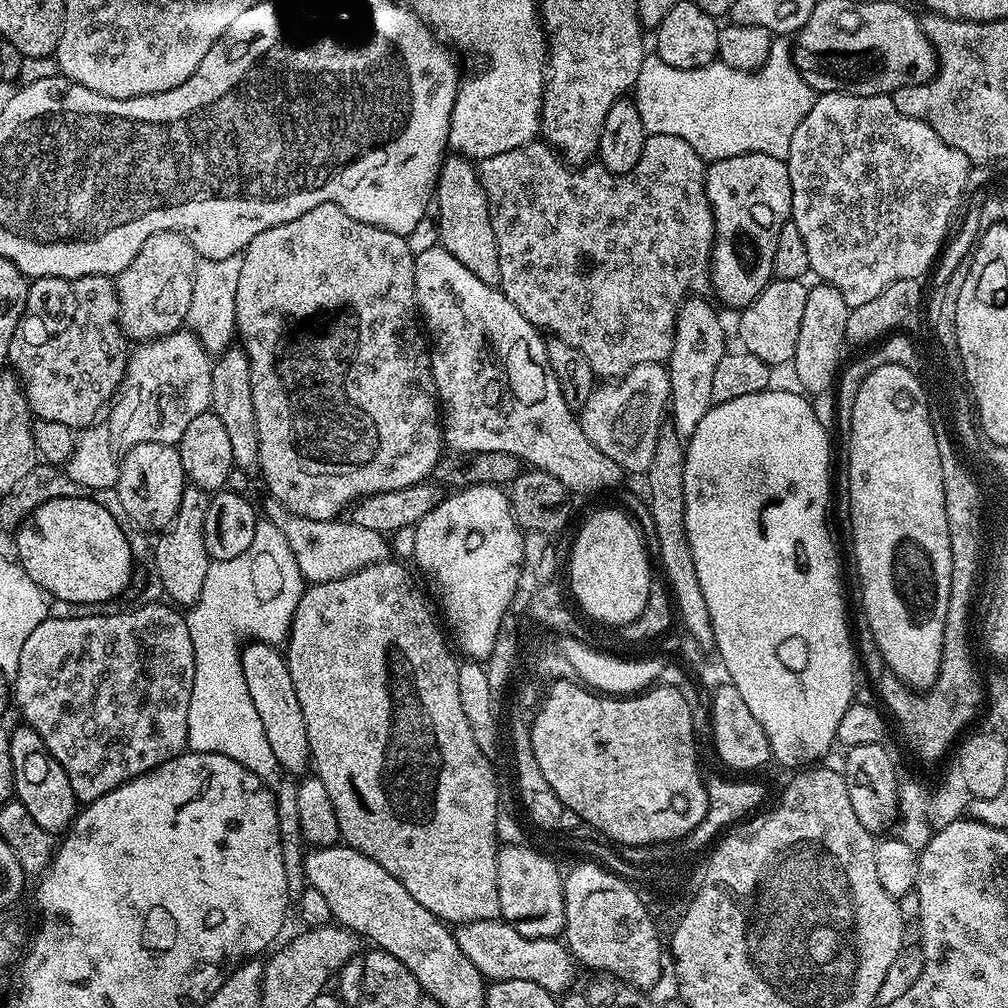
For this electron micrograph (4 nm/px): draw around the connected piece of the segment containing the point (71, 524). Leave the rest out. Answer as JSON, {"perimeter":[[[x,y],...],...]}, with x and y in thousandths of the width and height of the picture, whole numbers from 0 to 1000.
{"perimeter":[[[60,493],[43,498],[15,525],[15,555],[44,588],[65,597],[103,601],[131,573],[133,553],[121,520],[108,506],[85,493]]]}

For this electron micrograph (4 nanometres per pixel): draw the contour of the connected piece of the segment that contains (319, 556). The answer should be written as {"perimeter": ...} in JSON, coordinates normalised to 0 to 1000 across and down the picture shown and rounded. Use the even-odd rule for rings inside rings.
{"perimeter":[[[269,494],[263,496],[262,504],[260,500],[260,508],[261,511],[262,508],[266,511],[263,512],[265,519],[276,522],[276,526],[280,526],[280,534],[284,534],[284,538],[288,538],[288,550],[292,550],[292,558],[296,558],[296,565],[301,569],[303,576],[307,580],[331,577],[335,573],[346,571],[349,567],[359,565],[363,562],[378,560],[380,556],[386,555],[387,536],[380,528],[363,526],[363,522],[355,522],[345,514],[334,514],[331,516],[300,514],[288,506],[284,506],[284,502],[280,502],[280,498]]]}

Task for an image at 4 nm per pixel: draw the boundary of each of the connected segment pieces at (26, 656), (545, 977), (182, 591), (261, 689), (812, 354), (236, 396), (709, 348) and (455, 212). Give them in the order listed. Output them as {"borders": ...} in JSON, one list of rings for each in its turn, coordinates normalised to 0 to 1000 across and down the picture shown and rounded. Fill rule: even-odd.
{"borders":[[[[163,597],[141,599],[140,603],[135,603],[132,607],[111,607],[108,611],[98,609],[85,613],[46,614],[30,628],[30,633],[26,633],[22,649],[18,652],[18,665],[14,672],[15,701],[16,698],[20,701],[20,706],[24,709],[23,717],[36,725],[48,747],[59,756],[62,764],[65,764],[65,772],[69,772],[69,780],[79,796],[101,792],[101,788],[113,784],[118,778],[123,778],[150,762],[156,762],[161,756],[172,754],[187,742],[185,708],[188,708],[188,685],[192,685],[192,641],[188,638],[188,625],[183,616],[184,608]]],[[[499,912],[471,913],[465,917],[455,918],[451,922],[452,934],[474,958],[481,973],[509,972],[518,970],[526,974],[534,974],[538,982],[549,986],[559,986],[568,979],[571,972],[572,953],[563,943],[561,934],[556,931],[522,931],[510,923],[510,919],[500,916]]],[[[184,483],[181,498],[177,502],[177,510],[170,520],[158,529],[159,537],[155,536],[153,540],[153,568],[160,575],[162,590],[175,601],[188,601],[196,597],[196,589],[200,589],[200,577],[204,577],[204,565],[208,557],[204,546],[202,523],[207,495],[207,489],[201,484]]],[[[246,637],[238,648],[238,660],[248,696],[252,696],[252,704],[256,704],[260,724],[264,724],[264,736],[268,736],[268,744],[272,744],[275,759],[283,762],[287,771],[301,771],[307,765],[310,745],[304,732],[304,712],[300,712],[296,688],[292,688],[292,677],[288,677],[283,648],[270,639]]],[[[816,280],[805,283],[800,296],[799,311],[796,313],[795,326],[792,329],[792,344],[786,360],[792,382],[799,390],[809,393],[826,384],[833,367],[835,345],[839,342],[841,315],[843,307],[831,291],[829,285]]],[[[229,343],[217,350],[210,358],[208,371],[209,409],[216,411],[232,449],[232,461],[247,470],[258,463],[256,450],[256,415],[252,415],[252,387],[248,387],[248,355],[241,344]]],[[[687,294],[680,297],[676,302],[674,312],[671,313],[669,343],[666,344],[666,351],[661,359],[666,381],[665,421],[676,437],[682,437],[687,433],[688,427],[691,426],[692,419],[699,414],[699,411],[706,404],[705,378],[708,375],[709,364],[712,363],[722,347],[716,319],[698,296]]],[[[445,154],[437,167],[431,191],[431,217],[435,227],[436,245],[441,246],[470,276],[492,284],[496,280],[496,253],[490,236],[490,224],[484,207],[484,197],[476,184],[473,164],[463,155]]]]}

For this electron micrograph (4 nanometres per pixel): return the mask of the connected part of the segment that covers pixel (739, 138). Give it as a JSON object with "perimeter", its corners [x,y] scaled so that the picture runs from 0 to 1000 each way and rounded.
{"perimeter":[[[770,38],[766,42],[766,52],[757,67],[749,71],[728,69],[724,65],[707,62],[695,67],[670,67],[650,54],[639,57],[637,87],[639,83],[639,127],[644,135],[649,133],[669,133],[677,141],[685,141],[691,153],[700,161],[728,157],[736,153],[751,151],[775,157],[781,156],[784,149],[784,137],[792,129],[792,121],[800,117],[804,109],[808,92],[806,86],[796,77],[786,60],[786,44],[781,39]]]}

